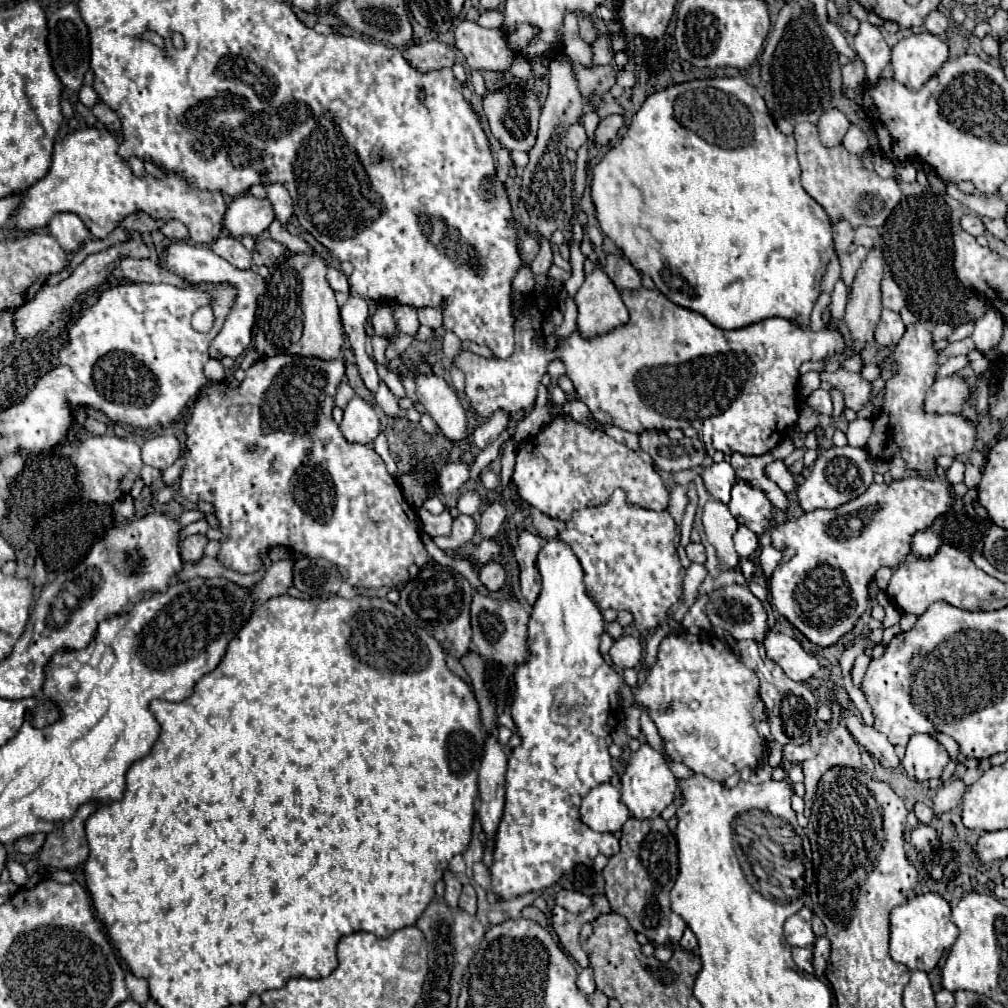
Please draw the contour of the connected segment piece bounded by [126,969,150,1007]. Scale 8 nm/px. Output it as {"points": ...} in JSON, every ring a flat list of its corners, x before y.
{"points":[[126,969,126,987,128,987,132,999,144,1007,146,1001,148,1001,148,997,150,997,148,995,148,981,142,979,142,977,132,975,130,969]]}

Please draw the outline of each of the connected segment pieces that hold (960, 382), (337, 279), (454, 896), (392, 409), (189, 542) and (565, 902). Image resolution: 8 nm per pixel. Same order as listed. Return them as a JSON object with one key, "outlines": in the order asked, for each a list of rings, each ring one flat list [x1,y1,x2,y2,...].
{"outlines":[[[950,375,944,379,938,379,930,391,926,391,924,399,924,411,930,411,934,415,944,413,960,413,962,407,970,399,970,387,966,379]],[[332,269,328,273,328,283,334,291,342,291,342,293,348,293,348,279,344,273,340,273,338,269]],[[450,871,444,873,444,881,446,881,446,893,444,893,444,899,446,899,448,907,458,909,460,895,462,895,462,885,460,885,460,881,458,881]],[[380,381,380,385,378,385,374,397,376,397,376,405,378,405,388,417,398,417,398,413,400,413,398,399,390,393,390,389,386,387,384,381]],[[190,535,182,541,182,559,190,563,198,563,204,557,204,547,208,543,206,535]],[[562,889,558,895,556,895,556,905,564,907,566,911,570,913,582,913,590,907,590,897,584,895,584,893,578,893,578,891,566,891]]]}

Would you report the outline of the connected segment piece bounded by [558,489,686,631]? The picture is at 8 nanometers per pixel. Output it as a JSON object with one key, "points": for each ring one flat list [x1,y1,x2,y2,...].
{"points":[[622,489,614,491,612,499,602,507,586,507,586,509,580,509,578,513,574,513,572,519,566,523,564,533,560,533,558,537,564,539,576,553,576,557,586,573,586,591,594,599,594,603,600,609,614,607,618,611,622,611,622,609,630,611,634,615,634,625,640,631,656,627,682,595,682,583,684,583,686,569,682,567,680,559,676,557,676,547,674,547,676,523,674,523,674,519,670,517,668,511,656,513,656,511,648,511,648,509,640,509,640,507,628,507,624,501]]}

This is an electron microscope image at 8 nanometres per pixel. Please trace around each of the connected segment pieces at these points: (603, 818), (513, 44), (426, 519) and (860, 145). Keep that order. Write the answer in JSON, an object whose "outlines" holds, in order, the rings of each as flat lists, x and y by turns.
{"outlines":[[[610,783,594,787,580,805,580,819,592,831,616,833,628,821,630,813,624,803,620,803,620,791]],[[522,23,522,27,518,27,518,31,514,31,514,35,504,35,508,47,518,55,518,47,526,47,526,43,530,43,530,39,534,39,534,27,526,27,526,23]],[[446,507,446,511,442,515,420,515,422,521,422,529,432,535,432,537,448,537,452,533,452,515,450,515,450,507]],[[850,125,850,129,848,129,842,145,844,145,850,153,854,153,854,155,862,155,862,153,868,149,868,139,866,139,866,135,862,133,860,127]]]}

